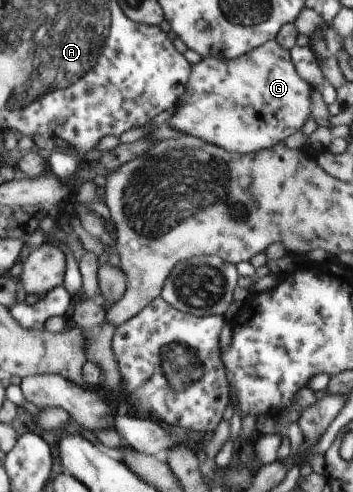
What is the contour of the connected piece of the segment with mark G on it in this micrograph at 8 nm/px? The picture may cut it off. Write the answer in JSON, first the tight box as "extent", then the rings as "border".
{"extent":[166,39,310,155],"border":[[[272,39],[236,59],[202,57],[193,65],[189,81],[186,81],[185,93],[182,93],[178,107],[172,109],[173,113],[166,122],[170,129],[182,133],[182,136],[201,139],[228,153],[246,155],[261,152],[272,148],[274,143],[280,143],[302,127],[310,113],[308,93],[308,85],[296,73],[290,61],[289,50],[282,49],[282,45]]]}

